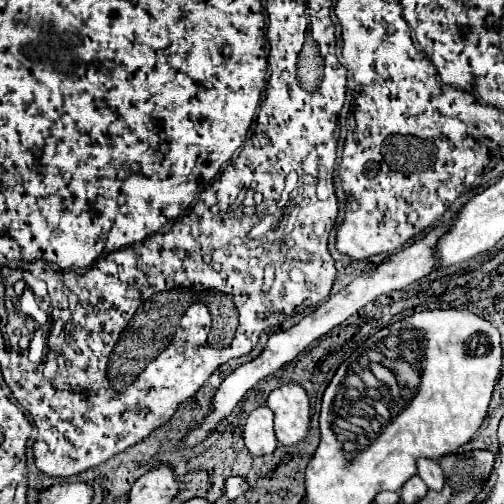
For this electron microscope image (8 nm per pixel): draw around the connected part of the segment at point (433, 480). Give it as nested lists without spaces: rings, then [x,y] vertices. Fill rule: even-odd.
[[[420,458],[416,462],[418,466],[418,476],[424,480],[424,484],[430,490],[442,490],[444,486],[444,476],[442,476],[442,468],[436,460],[428,460],[428,458]]]

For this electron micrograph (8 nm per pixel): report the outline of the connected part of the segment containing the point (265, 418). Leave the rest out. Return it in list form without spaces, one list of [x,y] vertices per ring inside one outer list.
[[[268,406],[256,408],[244,426],[244,446],[252,456],[266,456],[276,450],[276,436],[272,428],[272,410]]]

